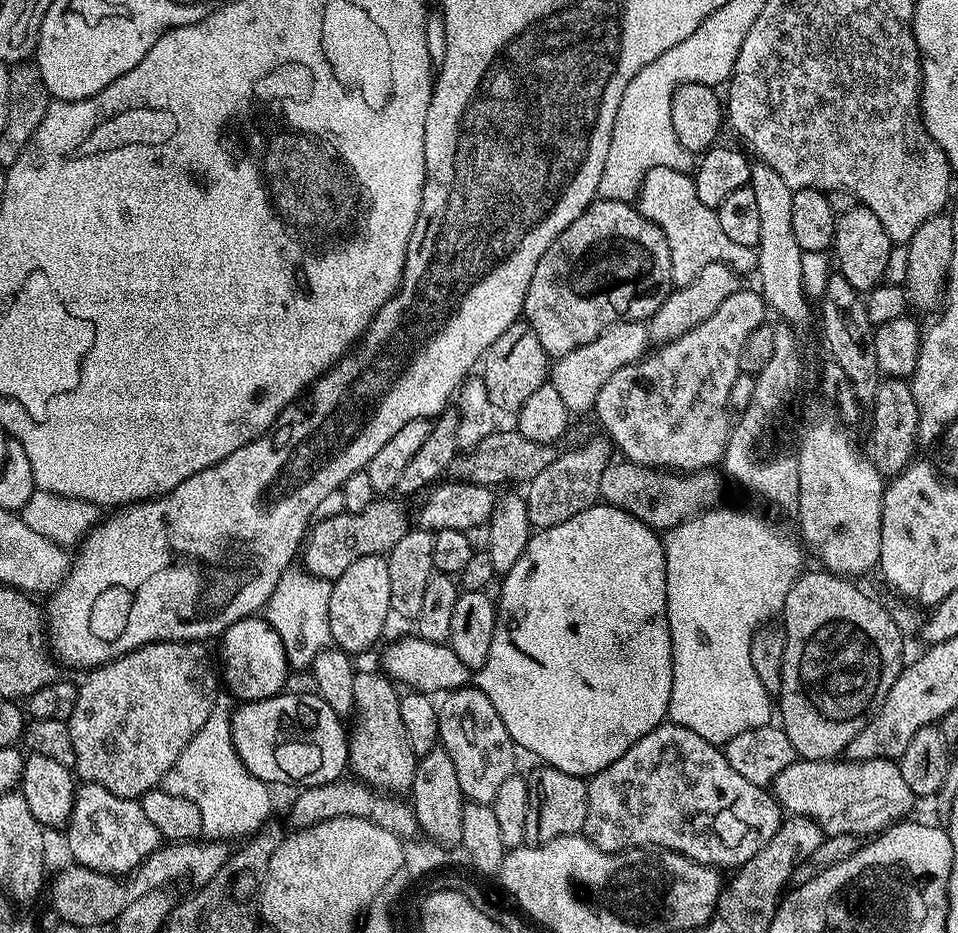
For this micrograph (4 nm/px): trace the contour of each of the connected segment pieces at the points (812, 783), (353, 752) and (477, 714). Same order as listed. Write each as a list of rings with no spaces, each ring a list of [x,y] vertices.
[[[837,758],[835,760],[801,760],[797,759],[778,778],[772,781],[770,791],[780,803],[785,813],[794,816],[808,816],[814,822],[820,824],[820,829],[825,834],[837,836],[839,832],[845,832],[857,838],[868,838],[873,834],[879,834],[885,828],[903,821],[904,816],[912,808],[912,803],[917,803],[918,797],[906,786],[902,779],[902,770],[899,763],[894,760],[850,760]]]
[[[357,671],[354,678],[354,721],[356,729],[351,729],[348,737],[348,762],[353,772],[364,783],[372,788],[379,788],[389,794],[404,794],[411,789],[416,773],[417,757],[414,750],[410,750],[410,742],[406,738],[406,730],[402,730],[402,710],[400,709],[401,693],[383,671]]]
[[[465,686],[449,691],[439,701],[436,713],[439,747],[444,748],[446,754],[450,754],[450,762],[454,762],[454,770],[458,770],[458,786],[465,801],[492,805],[494,794],[498,794],[502,782],[506,782],[506,778],[510,778],[517,771],[518,749],[506,726],[502,726],[498,710],[494,710],[490,698],[486,698],[480,688]]]

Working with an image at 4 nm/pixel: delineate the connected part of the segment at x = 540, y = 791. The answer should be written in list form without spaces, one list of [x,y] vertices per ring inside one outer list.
[[[536,766],[532,773],[527,773],[528,789],[530,790],[530,810],[526,812],[526,841],[535,846],[545,844],[554,838],[574,836],[583,833],[586,822],[586,810],[588,809],[588,786],[583,776],[566,774],[557,768]]]

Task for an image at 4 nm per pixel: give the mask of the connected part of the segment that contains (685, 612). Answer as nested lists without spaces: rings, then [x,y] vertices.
[[[724,507],[709,508],[698,513],[697,516],[683,520],[676,528],[667,529],[663,537],[664,557],[666,558],[666,610],[672,639],[672,693],[668,703],[667,719],[678,726],[686,726],[686,730],[694,730],[698,738],[706,738],[706,742],[717,746],[728,744],[730,738],[738,738],[742,730],[767,728],[773,723],[774,700],[768,695],[766,686],[762,686],[761,680],[758,679],[758,673],[754,670],[754,662],[750,662],[750,644],[757,628],[767,625],[771,621],[768,620],[771,616],[779,617],[783,613],[786,594],[790,594],[790,586],[794,586],[794,582],[806,568],[805,553],[795,539],[792,541],[779,536],[762,517],[755,516],[752,512],[743,512],[740,508]]]

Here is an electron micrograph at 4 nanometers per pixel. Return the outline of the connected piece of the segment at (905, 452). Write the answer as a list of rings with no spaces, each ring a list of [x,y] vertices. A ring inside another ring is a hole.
[[[904,378],[881,379],[870,412],[872,412],[872,433],[868,436],[866,456],[880,476],[891,478],[913,463],[917,455],[915,452],[916,444],[918,445],[920,415],[914,402],[911,383]]]

